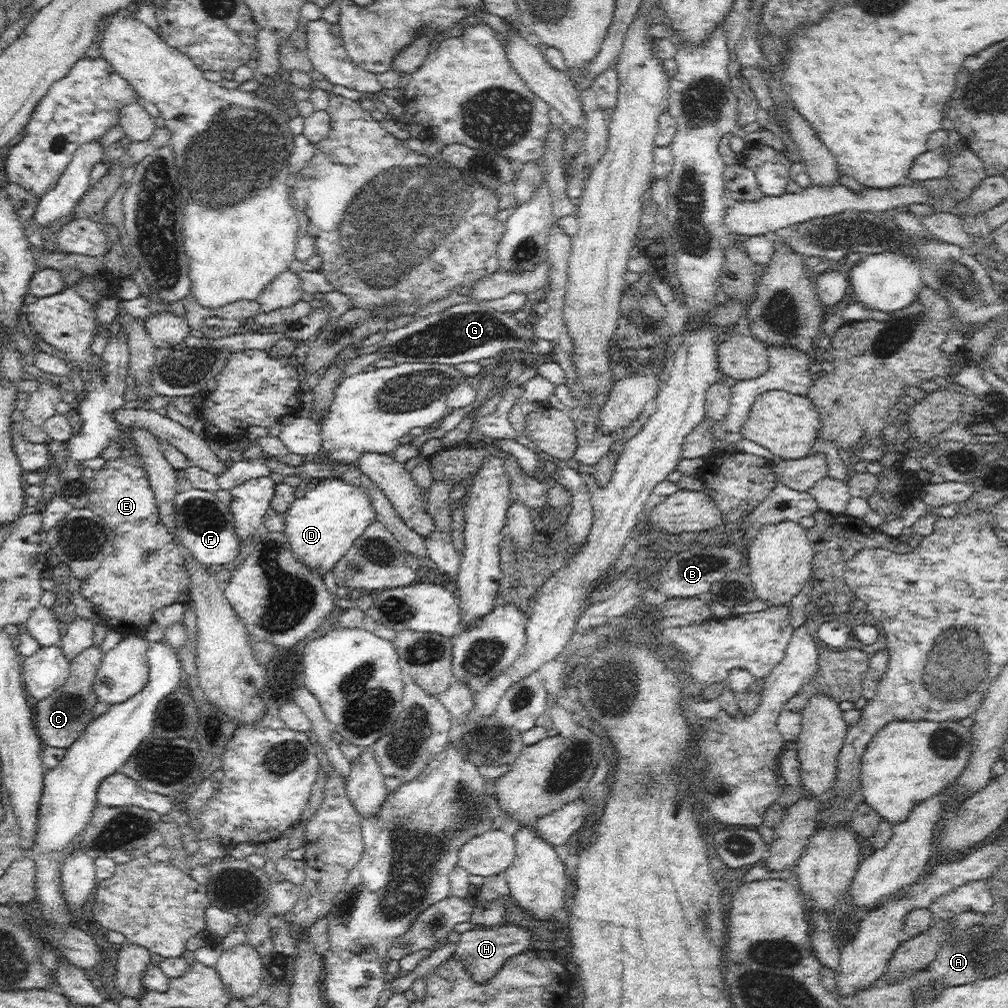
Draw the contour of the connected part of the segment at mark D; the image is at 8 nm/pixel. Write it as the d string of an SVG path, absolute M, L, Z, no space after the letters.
M324 478L316 488L306 488L304 496L292 502L285 513L283 532L296 559L324 577L338 565L372 522L376 522L376 510L367 490L341 478Z

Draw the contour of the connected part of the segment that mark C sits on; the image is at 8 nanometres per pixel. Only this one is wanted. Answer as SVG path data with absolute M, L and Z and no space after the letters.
M98 645L90 646L84 650L71 662L70 672L65 683L56 688L50 696L37 702L37 706L33 710L34 728L41 741L50 746L68 748L94 720L92 710L99 698L95 693L93 682L104 656L105 654L100 651Z

